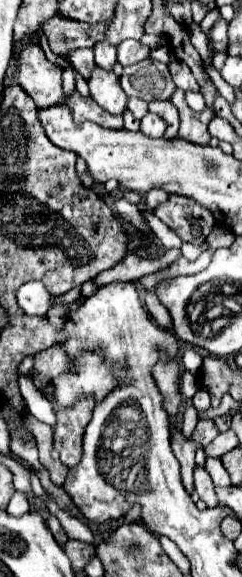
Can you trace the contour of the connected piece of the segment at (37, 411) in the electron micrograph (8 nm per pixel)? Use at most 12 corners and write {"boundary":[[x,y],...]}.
{"boundary":[[29,376],[19,378],[27,410],[39,422],[55,426],[57,416],[49,400],[35,390]]}

